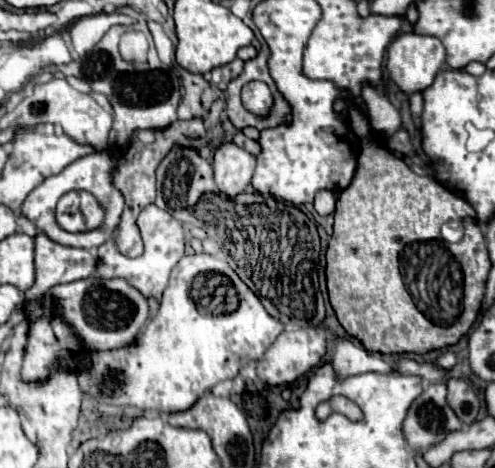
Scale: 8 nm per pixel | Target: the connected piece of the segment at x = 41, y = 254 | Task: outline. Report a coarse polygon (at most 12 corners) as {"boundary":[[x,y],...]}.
{"boundary":[[36,236],[32,300],[52,286],[90,278],[98,254]]}

